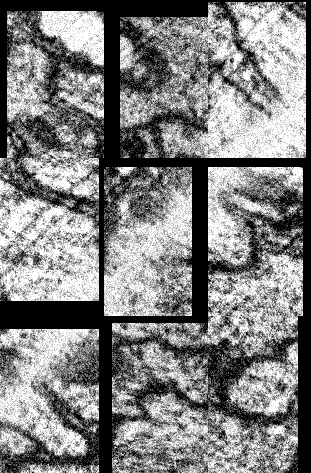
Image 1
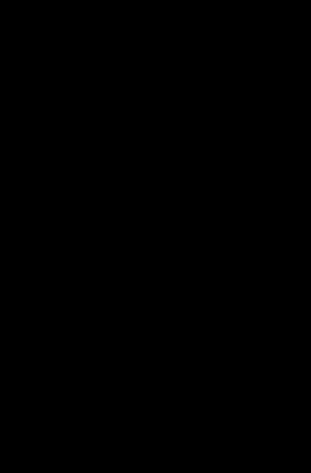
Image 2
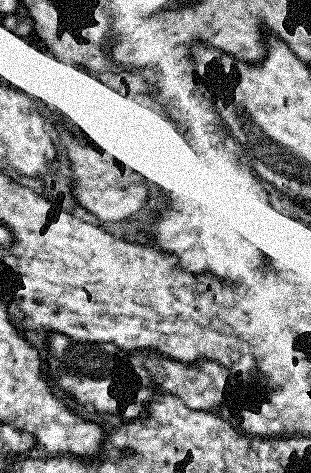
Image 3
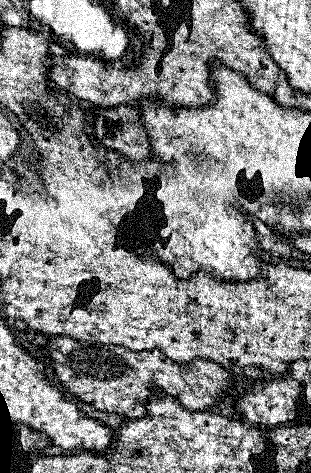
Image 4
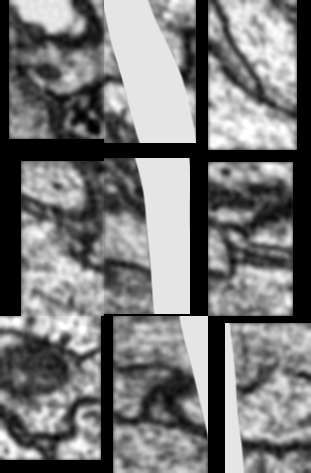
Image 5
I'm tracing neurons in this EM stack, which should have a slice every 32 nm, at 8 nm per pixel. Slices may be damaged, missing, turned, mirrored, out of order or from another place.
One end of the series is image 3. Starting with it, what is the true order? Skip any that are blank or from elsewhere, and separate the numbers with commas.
3, 4, 1, 5

